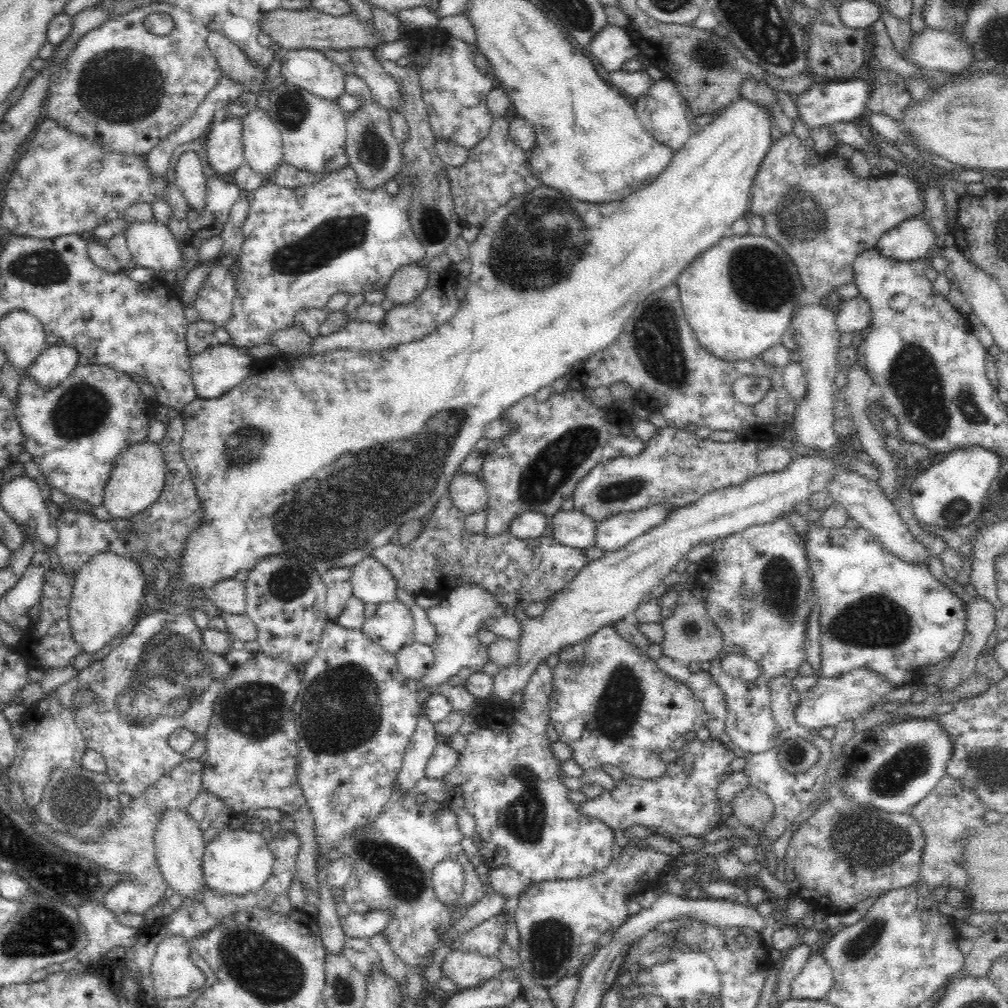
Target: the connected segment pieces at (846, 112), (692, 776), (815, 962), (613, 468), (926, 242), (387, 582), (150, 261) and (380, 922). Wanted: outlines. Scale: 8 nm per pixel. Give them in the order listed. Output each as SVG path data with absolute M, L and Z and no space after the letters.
M872 79L817 80L806 92L793 96L801 120L809 130L819 126L831 126L837 121L852 122L866 110L872 94Z
M690 740L677 751L680 760L670 762L666 772L656 780L623 775L610 792L604 791L597 798L588 799L578 811L582 815L598 818L611 829L626 830L640 824L653 834L664 838L676 836L704 836L721 825L722 808L716 788L733 774L730 766L735 753L720 740Z
M819 949L812 952L808 962L791 980L790 996L798 1000L823 1000L832 988L833 972Z
M673 425L659 428L657 435L648 442L638 456L618 456L595 468L583 476L573 492L574 509L584 513L599 523L602 520L623 512L637 511L645 506L664 503L668 509L684 507L700 500L707 492L719 488L738 486L758 475L757 442L738 437L729 442L717 442L712 439L700 439L694 432L682 430Z
M916 214L884 233L875 246L882 257L896 260L918 260L927 256L935 243L936 235L923 221L923 214Z
M372 555L352 565L352 595L362 602L380 604L396 600L398 586L392 572Z
M155 219L149 221L131 222L125 230L128 251L136 266L157 271L176 271L182 264L179 241L171 234L168 225L160 223Z
M370 910L362 914L351 912L345 917L339 917L339 921L347 937L370 940L386 928L390 917L387 910Z

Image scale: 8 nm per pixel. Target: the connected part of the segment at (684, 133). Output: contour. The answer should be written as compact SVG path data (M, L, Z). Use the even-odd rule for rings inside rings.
M668 78L654 81L654 84L648 88L648 92L640 94L632 105L636 117L640 119L646 132L651 134L654 140L657 140L663 146L667 146L674 152L680 150L691 137L691 117L685 107L683 96L680 93L680 89Z

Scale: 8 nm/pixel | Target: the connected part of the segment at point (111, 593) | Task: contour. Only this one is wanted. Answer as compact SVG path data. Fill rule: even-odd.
M112 551L91 556L75 574L68 604L68 623L74 641L82 645L82 651L90 654L104 648L121 631L130 629L142 596L145 596L144 573L136 559Z

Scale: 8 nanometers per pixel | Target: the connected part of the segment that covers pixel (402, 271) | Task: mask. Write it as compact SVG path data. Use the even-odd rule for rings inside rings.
M413 263L402 266L393 276L385 287L385 296L394 305L408 305L420 298L420 292L424 291L429 282L429 269L425 263Z

